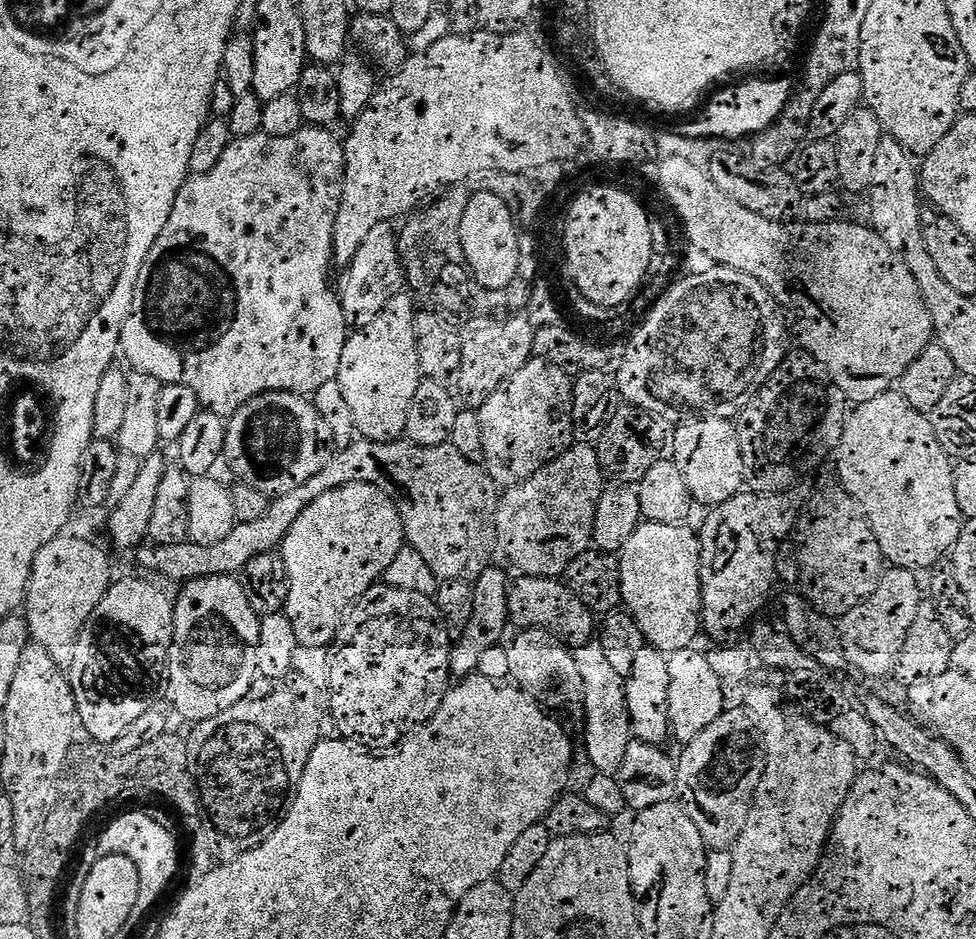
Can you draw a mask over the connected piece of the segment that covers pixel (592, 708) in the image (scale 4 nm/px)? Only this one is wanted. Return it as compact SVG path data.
M598 642L583 644L573 651L572 657L574 666L578 666L582 701L584 700L584 748L588 751L588 760L597 773L616 774L622 766L627 747L634 739L626 706L625 677L614 670L606 650L602 650Z

